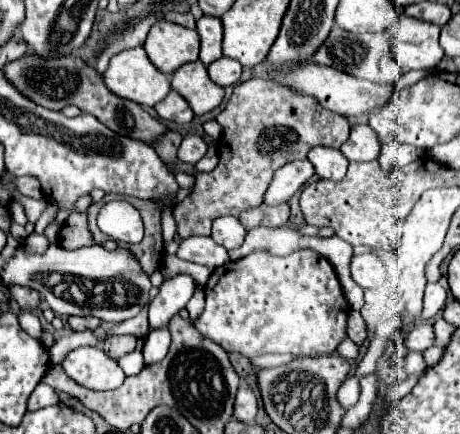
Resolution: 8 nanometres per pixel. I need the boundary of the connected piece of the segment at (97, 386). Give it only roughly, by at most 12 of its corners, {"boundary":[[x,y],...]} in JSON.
{"boundary":[[79,347],[62,363],[66,375],[92,391],[126,379],[102,349]]}

